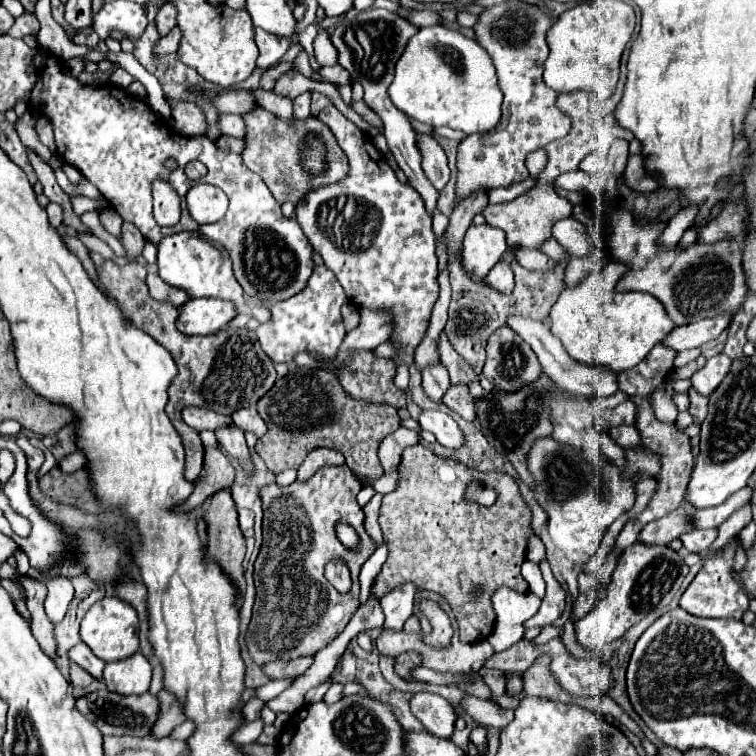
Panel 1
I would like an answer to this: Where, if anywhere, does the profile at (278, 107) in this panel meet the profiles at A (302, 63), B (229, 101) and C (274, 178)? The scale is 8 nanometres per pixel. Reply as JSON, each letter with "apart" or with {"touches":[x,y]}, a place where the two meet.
{"A":"apart","B":{"touches":[254,97]},"C":{"touches":[274,113]}}

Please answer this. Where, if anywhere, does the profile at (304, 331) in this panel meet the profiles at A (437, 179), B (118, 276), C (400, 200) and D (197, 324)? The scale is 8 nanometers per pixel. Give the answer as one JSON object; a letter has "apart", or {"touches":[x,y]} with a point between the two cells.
{"A":"apart","B":{"touches":[263,349]},"C":{"touches":[337,280]},"D":"apart"}

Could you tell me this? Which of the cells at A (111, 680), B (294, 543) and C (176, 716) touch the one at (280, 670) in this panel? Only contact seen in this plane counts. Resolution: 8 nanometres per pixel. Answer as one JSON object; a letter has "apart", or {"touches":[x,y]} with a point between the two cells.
{"A":"apart","B":{"touches":[287,660]},"C":"apart"}

